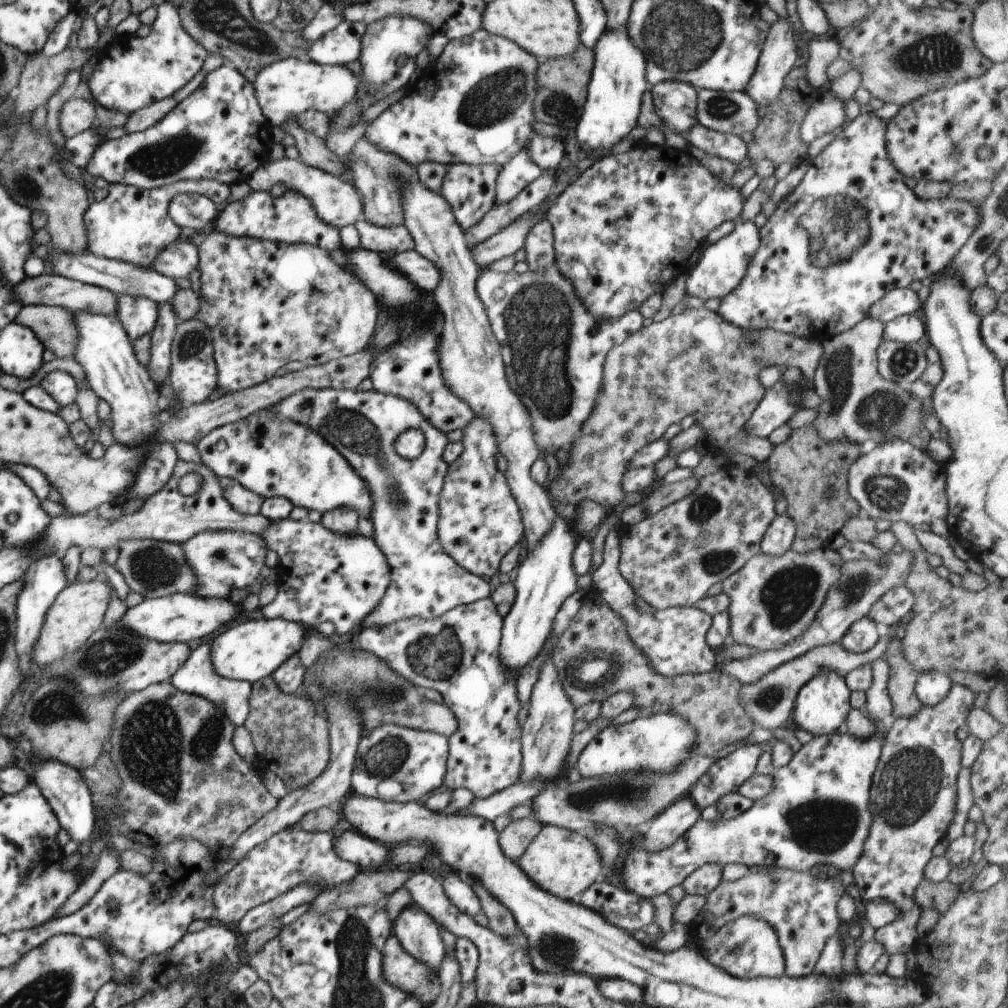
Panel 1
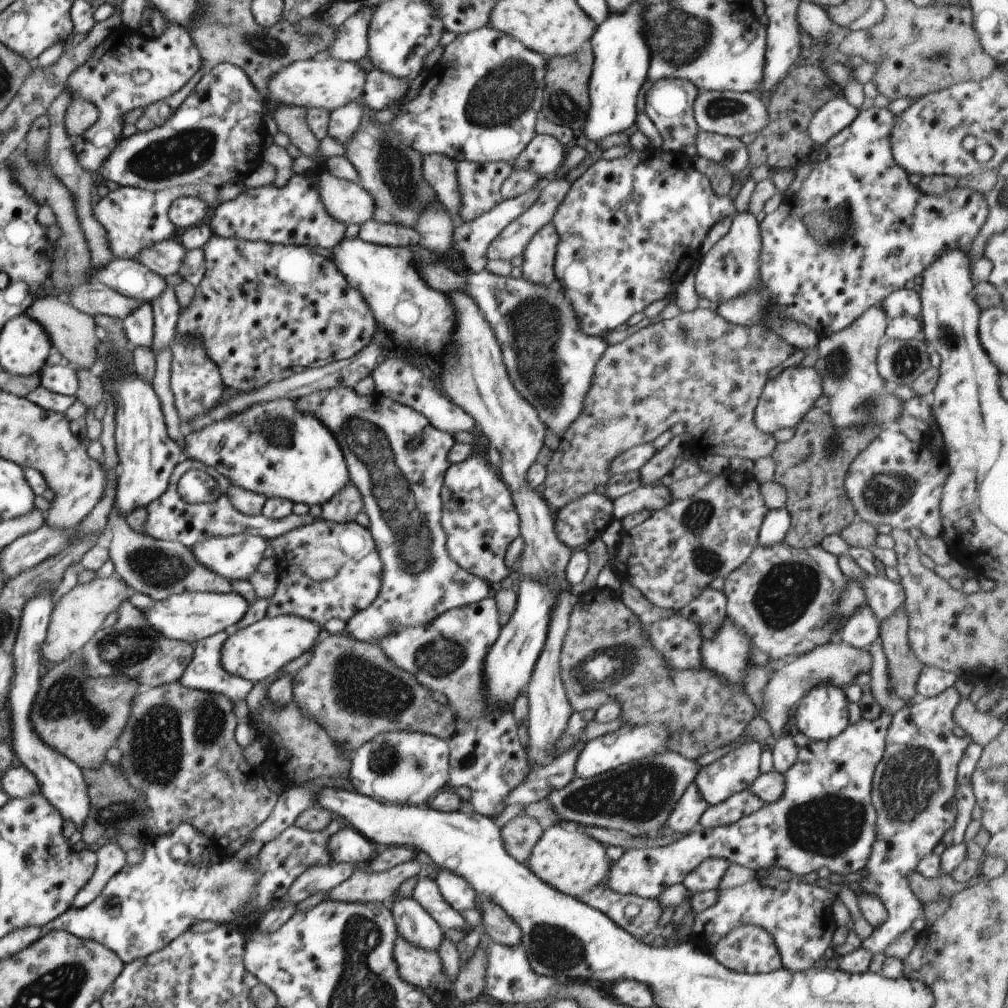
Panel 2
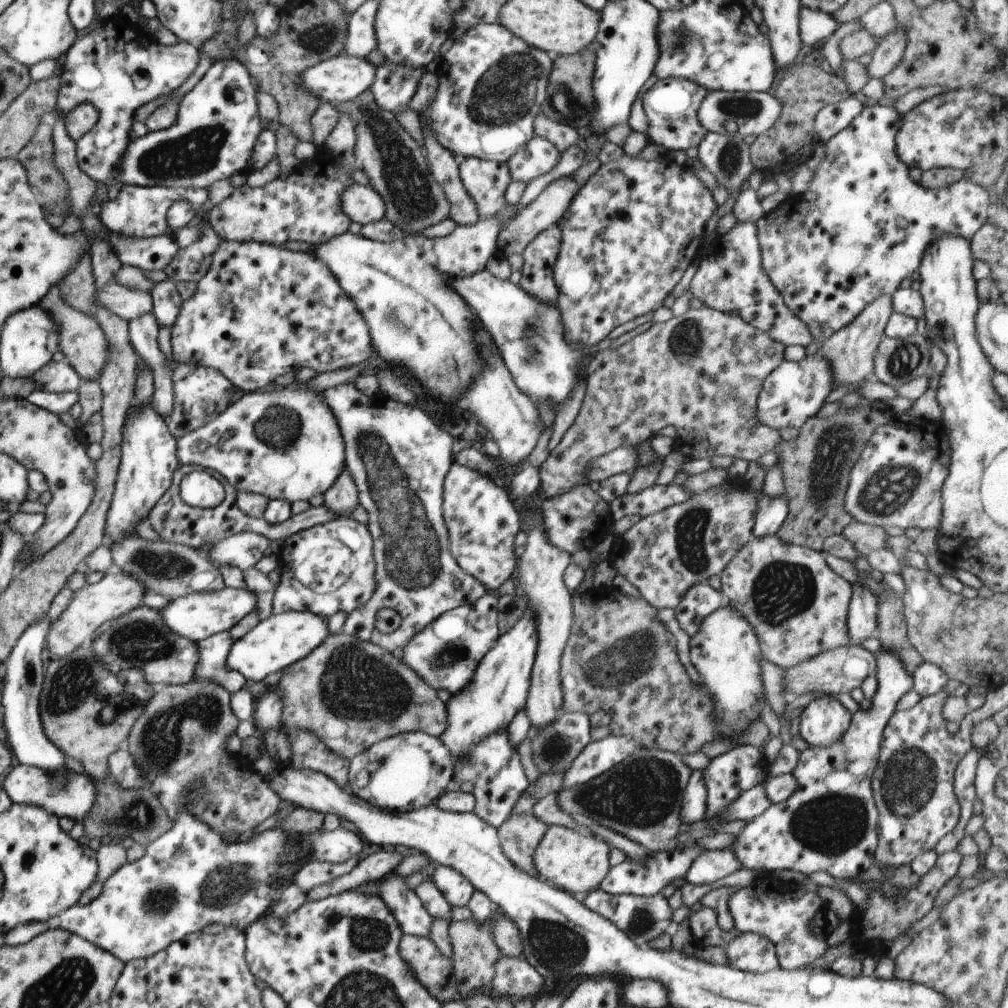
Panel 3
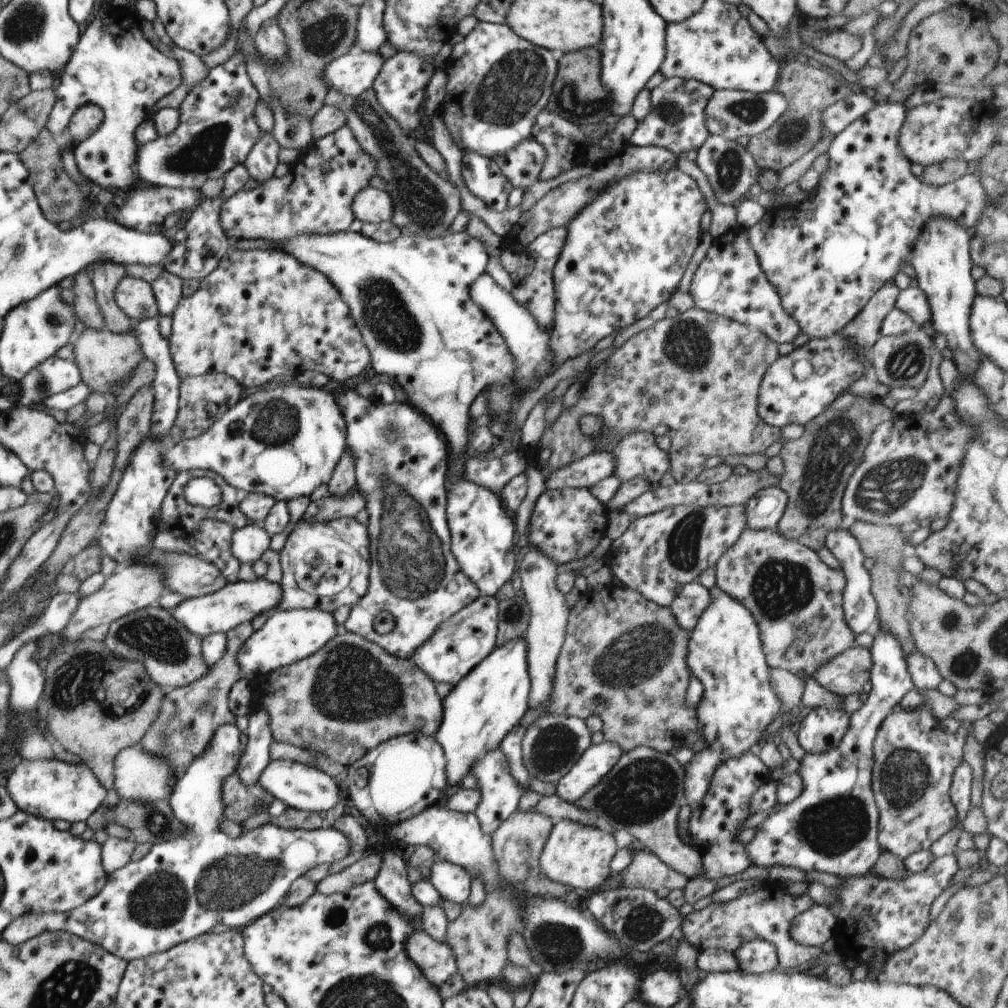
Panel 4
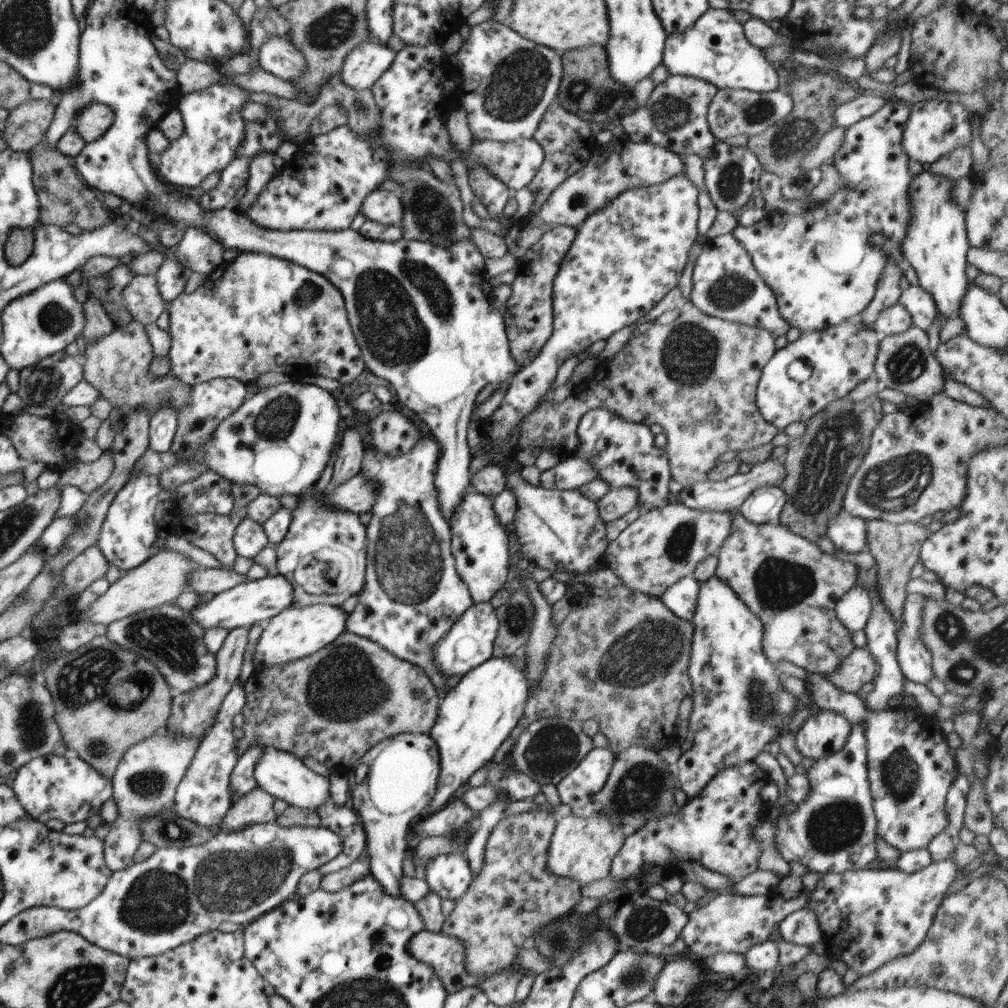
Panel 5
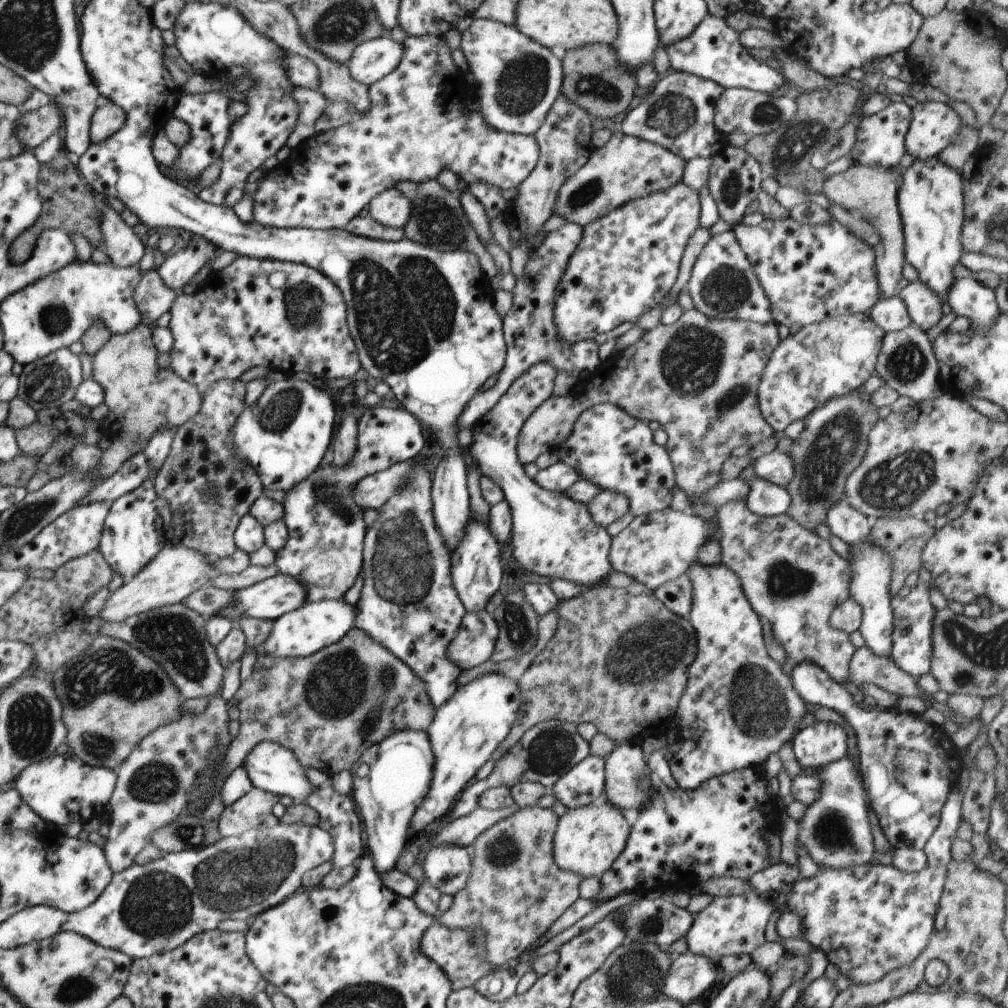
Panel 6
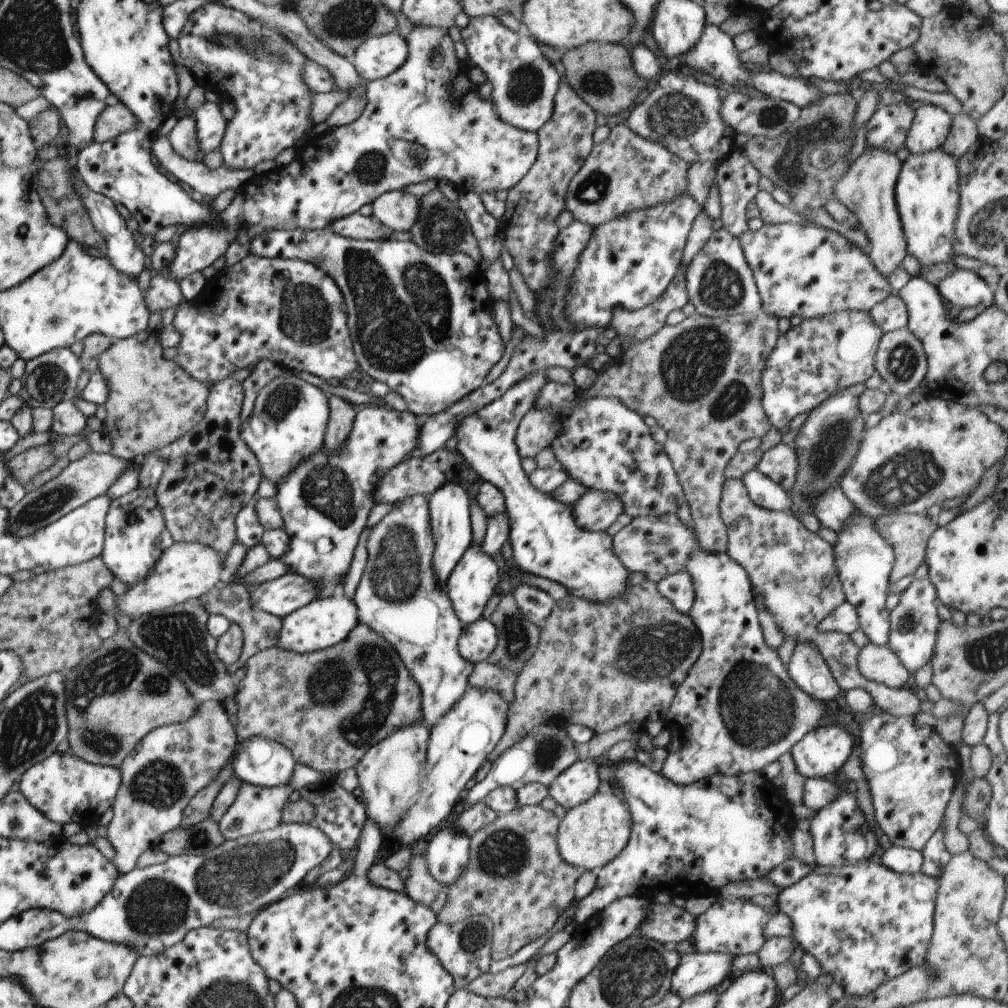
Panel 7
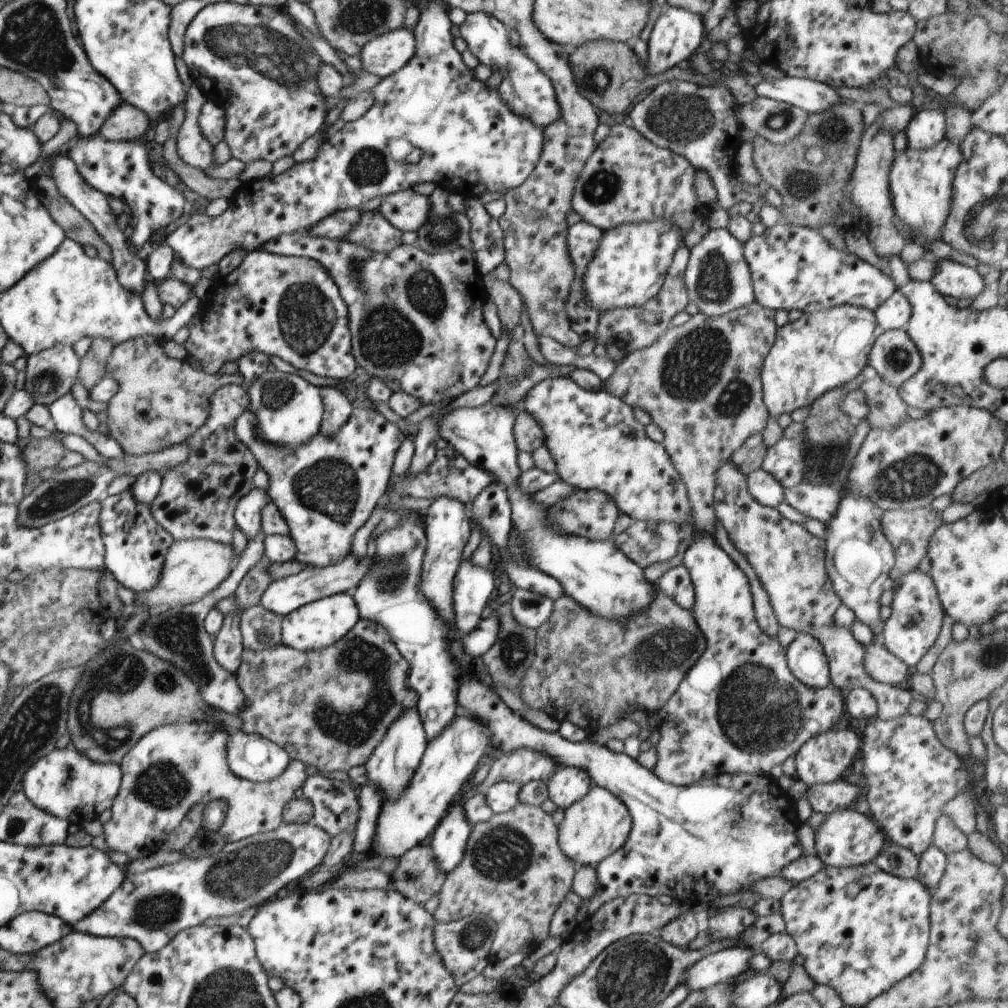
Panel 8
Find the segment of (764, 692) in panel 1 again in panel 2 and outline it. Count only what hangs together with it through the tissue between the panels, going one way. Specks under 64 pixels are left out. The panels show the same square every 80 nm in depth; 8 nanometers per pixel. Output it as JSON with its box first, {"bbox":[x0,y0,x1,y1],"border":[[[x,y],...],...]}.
{"bbox":[760,639,872,742],"border":[[[837,639],[825,645],[817,646],[812,652],[800,655],[794,662],[788,662],[780,670],[774,671],[774,674],[767,681],[765,709],[760,714],[767,720],[775,741],[778,742],[785,734],[783,729],[787,717],[793,714],[794,708],[814,687],[826,683],[845,692],[858,675],[870,673],[872,667],[872,655],[868,649],[859,649]]]}

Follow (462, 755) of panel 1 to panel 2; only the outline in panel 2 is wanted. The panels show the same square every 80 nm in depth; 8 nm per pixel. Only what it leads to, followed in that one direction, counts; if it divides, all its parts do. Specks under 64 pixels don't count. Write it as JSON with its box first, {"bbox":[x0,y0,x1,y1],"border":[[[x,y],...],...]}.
{"bbox":[372,594,529,820],"border":[[[494,594],[483,598],[477,603],[472,603],[463,607],[456,607],[446,612],[443,612],[440,616],[437,616],[434,620],[429,623],[421,624],[413,627],[400,627],[396,632],[390,633],[390,636],[386,636],[385,639],[379,640],[378,643],[372,643],[382,647],[382,650],[397,664],[399,669],[409,672],[411,675],[416,677],[416,680],[423,687],[430,688],[431,691],[438,690],[442,692],[448,698],[448,706],[453,710],[455,718],[457,720],[457,725],[455,729],[455,734],[448,740],[449,741],[449,751],[450,751],[450,776],[449,784],[455,787],[468,786],[471,790],[470,801],[472,806],[474,806],[474,811],[496,820],[505,811],[505,798],[529,775],[529,762],[527,761],[527,756],[525,755],[525,750],[520,745],[520,740],[518,739],[518,729],[513,715],[512,707],[507,707],[506,709],[501,709],[500,711],[494,711],[490,709],[485,701],[486,689],[485,689],[485,677],[483,676],[483,670],[485,667],[485,660],[488,651],[491,646],[497,641],[499,637],[499,632],[501,631],[501,624],[499,623],[499,614],[497,613],[497,602],[495,601]]]}

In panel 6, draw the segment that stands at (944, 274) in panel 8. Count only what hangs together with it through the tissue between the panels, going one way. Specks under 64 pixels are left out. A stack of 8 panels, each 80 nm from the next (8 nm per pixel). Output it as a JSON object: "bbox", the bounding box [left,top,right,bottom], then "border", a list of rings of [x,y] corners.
{"bbox":[946,276,1001,329],"border":[[[974,276],[956,279],[947,290],[946,310],[952,310],[958,316],[967,316],[972,324],[972,329],[987,329],[994,324],[1001,312],[995,297],[995,291],[988,288],[984,283],[977,281]]]}

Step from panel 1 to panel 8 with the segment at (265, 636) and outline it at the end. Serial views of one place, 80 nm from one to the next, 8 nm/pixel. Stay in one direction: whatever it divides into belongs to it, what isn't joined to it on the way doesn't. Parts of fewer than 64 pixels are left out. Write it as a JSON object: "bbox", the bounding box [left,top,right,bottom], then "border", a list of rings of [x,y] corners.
{"bbox":[281,592,360,652],"border":[[[351,592],[330,595],[305,604],[283,617],[281,642],[300,652],[321,649],[348,634],[360,619],[359,608]]]}

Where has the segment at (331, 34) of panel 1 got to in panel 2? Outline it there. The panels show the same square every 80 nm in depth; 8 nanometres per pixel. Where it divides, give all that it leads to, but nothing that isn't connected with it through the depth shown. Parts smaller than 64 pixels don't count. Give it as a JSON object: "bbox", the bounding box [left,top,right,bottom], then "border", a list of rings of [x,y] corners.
{"bbox":[322,6,373,62],"border":[[[362,6],[359,11],[347,18],[338,28],[335,42],[322,57],[357,62],[369,54],[368,29],[373,11],[372,6]]]}

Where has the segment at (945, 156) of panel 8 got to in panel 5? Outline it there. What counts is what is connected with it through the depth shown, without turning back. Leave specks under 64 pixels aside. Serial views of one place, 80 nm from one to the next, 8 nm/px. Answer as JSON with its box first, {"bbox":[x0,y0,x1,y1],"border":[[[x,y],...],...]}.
{"bbox":[901,166,971,321],"border":[[[928,166],[923,168],[919,174],[912,174],[912,187],[909,188],[911,217],[901,242],[901,252],[916,271],[919,285],[932,295],[939,310],[939,320],[946,321],[960,317],[961,302],[970,284],[965,268],[971,246],[967,237],[965,210],[952,197],[956,181],[934,174]]]}

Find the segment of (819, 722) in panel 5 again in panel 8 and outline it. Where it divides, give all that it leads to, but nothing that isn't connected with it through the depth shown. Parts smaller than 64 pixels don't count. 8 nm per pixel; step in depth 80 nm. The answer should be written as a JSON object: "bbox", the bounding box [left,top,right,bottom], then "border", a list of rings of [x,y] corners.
{"bbox":[795,727,861,790],"border":[[[838,727],[828,729],[818,736],[812,737],[795,754],[796,778],[804,782],[807,790],[814,785],[833,783],[843,779],[842,774],[853,766],[856,754],[860,752],[861,741],[854,731]]]}

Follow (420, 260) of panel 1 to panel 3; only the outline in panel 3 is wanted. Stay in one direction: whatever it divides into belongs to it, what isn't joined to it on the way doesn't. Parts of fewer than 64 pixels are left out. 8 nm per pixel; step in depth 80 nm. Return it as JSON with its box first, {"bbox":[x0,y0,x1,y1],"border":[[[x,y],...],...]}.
{"bbox":[449,270,597,414],"border":[[[488,270],[464,278],[456,277],[451,279],[449,285],[476,311],[479,320],[491,334],[491,340],[497,345],[516,386],[534,403],[548,398],[552,400],[557,414],[560,404],[582,378],[576,376],[580,360],[585,354],[596,350],[597,345],[575,349],[565,340],[557,302],[554,305],[541,303],[518,285],[508,279],[503,281],[496,278]]]}

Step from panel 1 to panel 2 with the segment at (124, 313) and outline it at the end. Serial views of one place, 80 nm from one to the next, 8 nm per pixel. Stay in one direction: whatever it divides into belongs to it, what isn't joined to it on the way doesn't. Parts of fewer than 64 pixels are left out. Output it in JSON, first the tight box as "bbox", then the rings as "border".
{"bbox":[121,302,155,350],"border":[[[150,302],[140,305],[131,312],[121,321],[121,325],[132,349],[142,347],[152,350],[155,322]]]}

